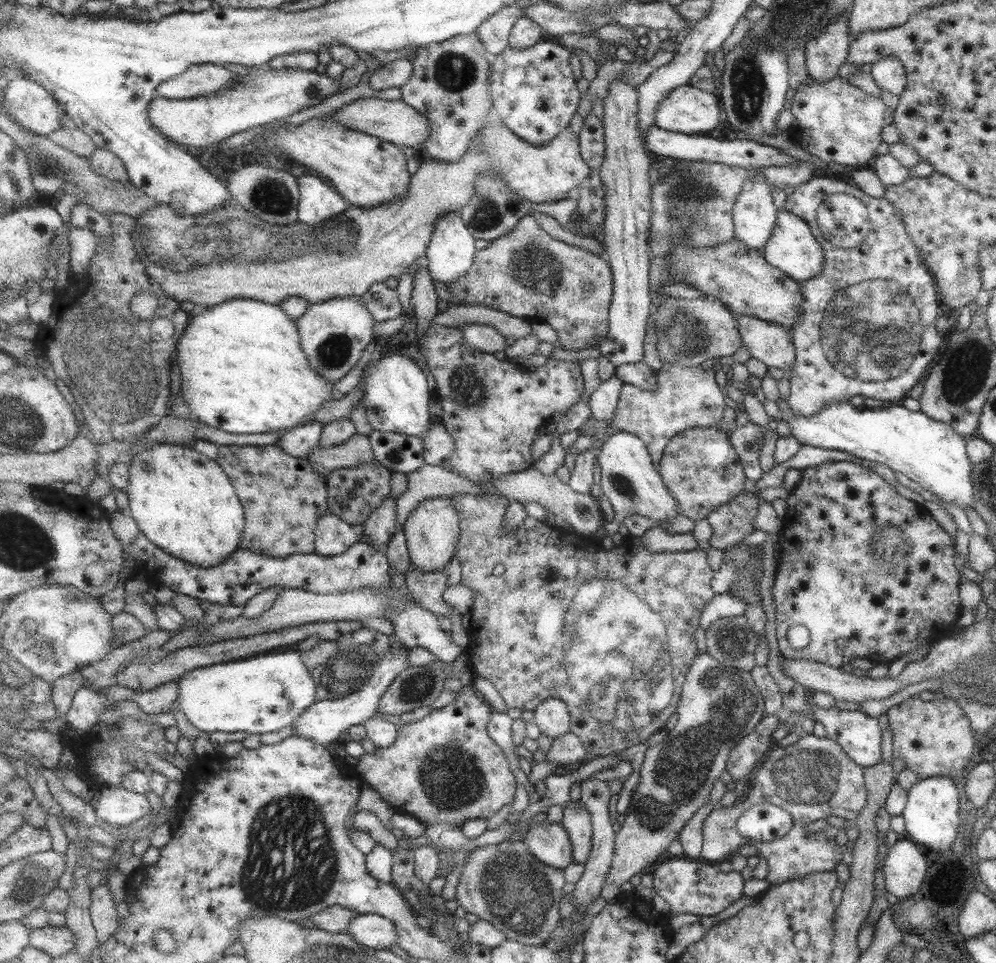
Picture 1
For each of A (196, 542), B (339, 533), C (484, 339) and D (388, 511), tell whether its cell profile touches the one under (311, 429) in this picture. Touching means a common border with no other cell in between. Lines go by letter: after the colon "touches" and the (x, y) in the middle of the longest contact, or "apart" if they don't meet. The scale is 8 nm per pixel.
A: apart
B: apart
C: apart
D: apart

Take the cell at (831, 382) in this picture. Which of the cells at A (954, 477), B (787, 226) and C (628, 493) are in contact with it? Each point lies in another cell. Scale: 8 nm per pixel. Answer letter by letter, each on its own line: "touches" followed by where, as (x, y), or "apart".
A: touches (811, 414)
B: touches (814, 238)
C: apart

